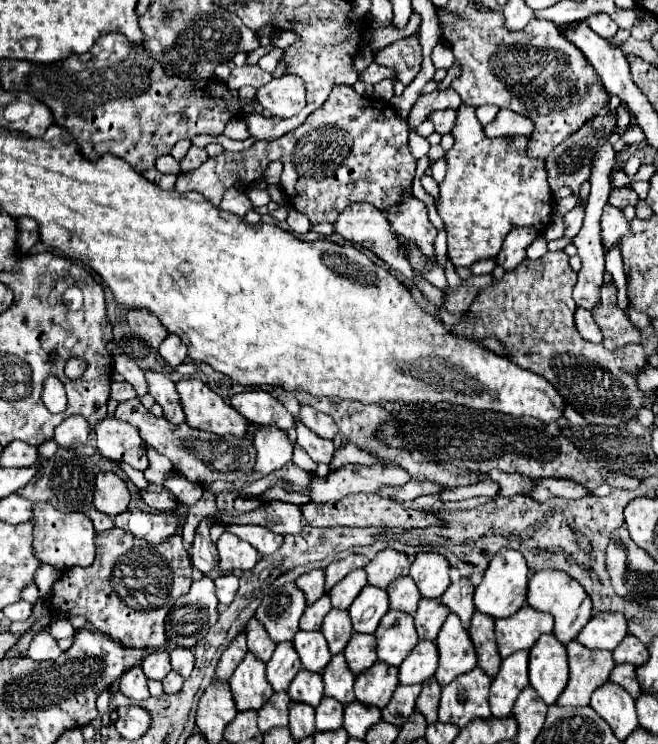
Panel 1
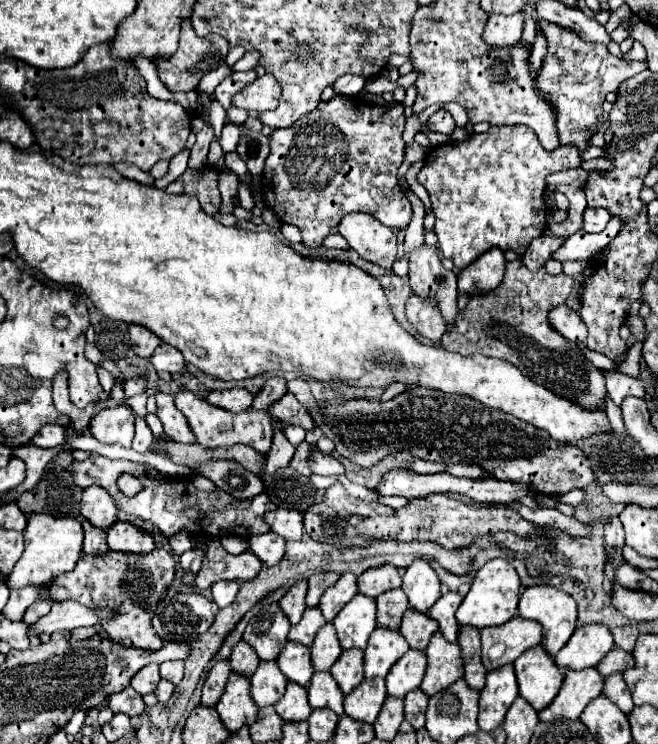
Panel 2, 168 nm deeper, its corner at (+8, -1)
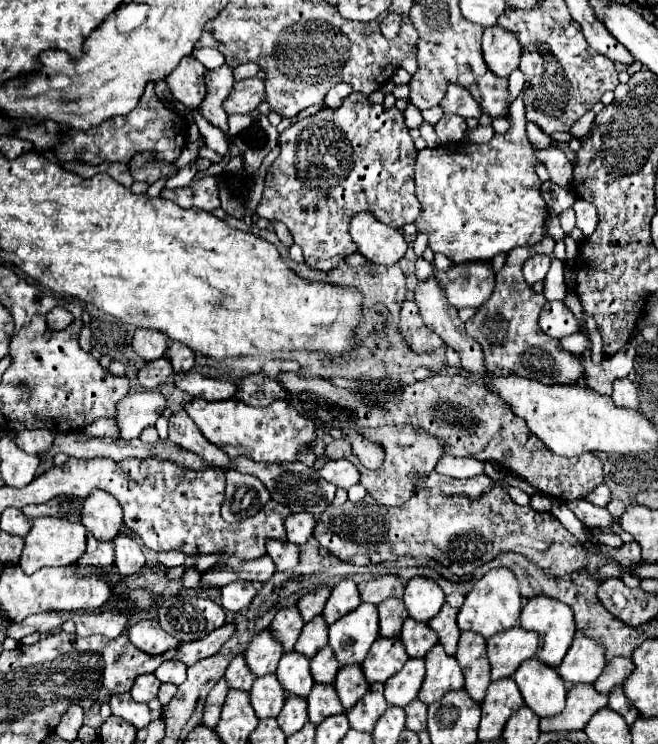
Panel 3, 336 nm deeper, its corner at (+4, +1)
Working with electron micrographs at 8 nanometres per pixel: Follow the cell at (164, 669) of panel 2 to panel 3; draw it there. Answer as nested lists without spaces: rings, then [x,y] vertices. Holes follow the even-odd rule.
[[[163,662],[157,670],[155,670],[155,676],[161,680],[161,682],[171,682],[171,684],[181,684],[185,682],[187,678],[187,666],[181,664],[181,662]]]

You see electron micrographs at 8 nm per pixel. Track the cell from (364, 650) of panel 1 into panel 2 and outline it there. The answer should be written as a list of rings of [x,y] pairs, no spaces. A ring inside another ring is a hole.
[[[351,648],[343,650],[339,660],[329,670],[335,682],[339,684],[343,694],[349,694],[353,688],[357,688],[363,682],[363,650]]]

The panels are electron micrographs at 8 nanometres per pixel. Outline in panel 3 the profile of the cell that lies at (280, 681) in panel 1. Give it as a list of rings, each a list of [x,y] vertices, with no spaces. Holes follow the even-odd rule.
[[[265,674],[265,676],[255,678],[249,694],[251,694],[251,704],[255,708],[257,718],[277,716],[285,702],[285,690],[277,682],[275,674]]]

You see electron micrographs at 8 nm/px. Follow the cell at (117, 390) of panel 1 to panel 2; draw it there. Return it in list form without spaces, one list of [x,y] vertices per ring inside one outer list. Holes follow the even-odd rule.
[[[131,378],[131,380],[127,380],[125,382],[125,396],[135,396],[135,394],[141,394],[141,392],[145,392],[147,390],[147,382],[145,382],[145,378]]]

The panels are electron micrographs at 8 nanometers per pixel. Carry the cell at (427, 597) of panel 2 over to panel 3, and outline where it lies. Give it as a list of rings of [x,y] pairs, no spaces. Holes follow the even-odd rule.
[[[413,576],[405,586],[403,600],[413,620],[429,622],[445,604],[445,594],[433,578]]]

